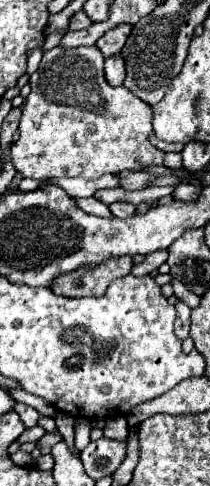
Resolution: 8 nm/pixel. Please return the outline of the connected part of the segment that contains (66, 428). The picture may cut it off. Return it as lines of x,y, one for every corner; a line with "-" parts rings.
58,413
54,418
58,431
62,434
68,448
78,454
74,448
74,421
75,418
66,413

